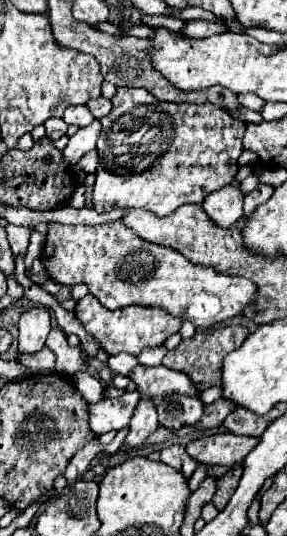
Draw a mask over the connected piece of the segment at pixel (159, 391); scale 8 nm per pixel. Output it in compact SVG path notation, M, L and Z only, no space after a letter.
M164 365L158 367L134 367L128 377L138 385L138 391L142 397L164 397L170 393L182 393L182 395L196 395L200 397L200 391L188 383L188 375L180 371L172 371Z

